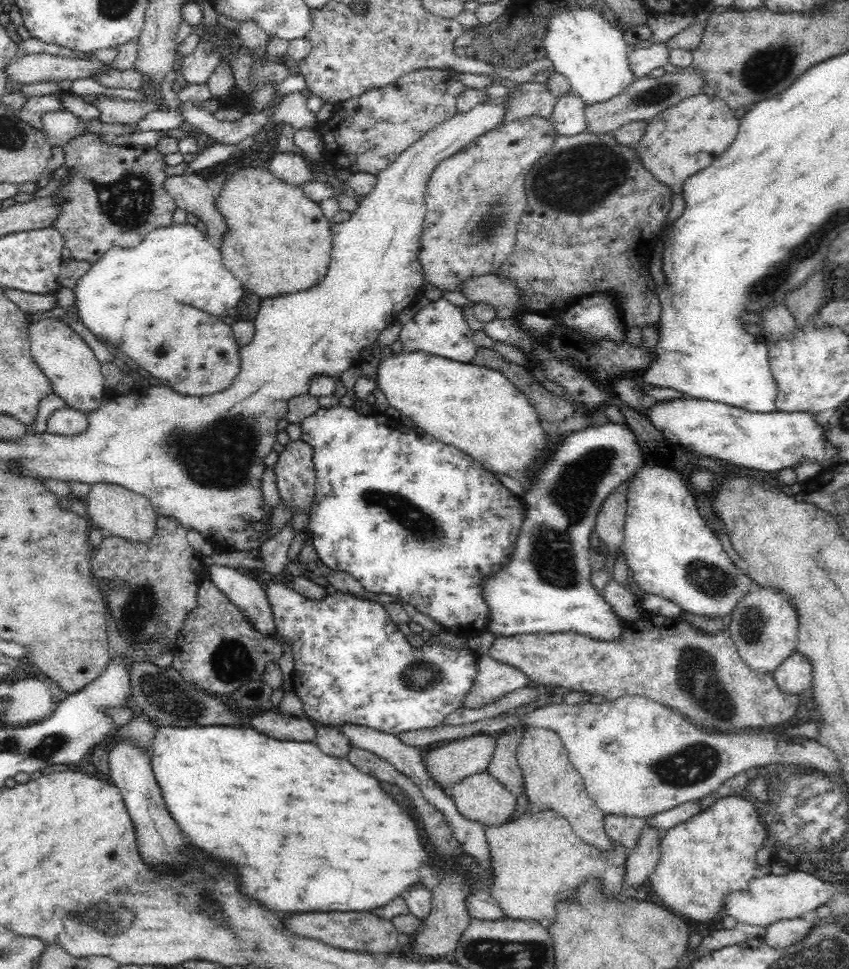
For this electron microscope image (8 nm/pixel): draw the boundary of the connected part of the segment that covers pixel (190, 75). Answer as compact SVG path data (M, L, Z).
M200 40L194 52L183 58L181 73L187 84L206 85L218 64L219 54L215 46L206 40Z

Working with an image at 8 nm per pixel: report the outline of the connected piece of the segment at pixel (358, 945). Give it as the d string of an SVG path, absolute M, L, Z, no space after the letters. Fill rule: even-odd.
M369 911L350 912L297 912L282 917L282 924L296 936L320 940L332 948L348 952L393 952L397 950L397 930L390 920L380 918Z

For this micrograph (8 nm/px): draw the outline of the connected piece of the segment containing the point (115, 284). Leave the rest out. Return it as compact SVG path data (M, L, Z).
M171 225L165 228L156 228L149 232L140 244L133 247L112 247L96 262L91 264L90 270L85 272L74 285L74 313L77 320L82 322L98 342L102 342L113 350L122 350L124 336L124 322L130 308L130 300L140 292L165 293L171 296L178 304L186 304L192 308L201 309L210 313L210 316L221 317L229 308L236 307L243 294L241 282L225 267L221 261L219 249L210 246L200 231L192 226Z

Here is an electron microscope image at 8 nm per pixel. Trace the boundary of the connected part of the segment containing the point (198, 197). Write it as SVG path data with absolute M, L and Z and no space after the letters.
M194 172L172 175L164 182L164 189L176 201L178 208L195 215L202 221L208 231L207 238L212 244L220 244L226 232L226 223L220 212L214 208L214 195L206 180Z

